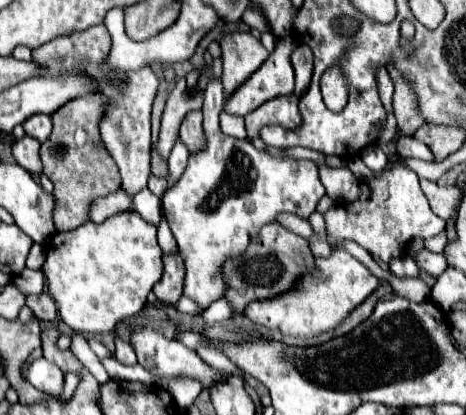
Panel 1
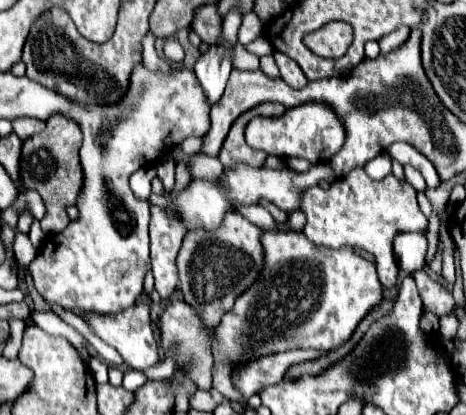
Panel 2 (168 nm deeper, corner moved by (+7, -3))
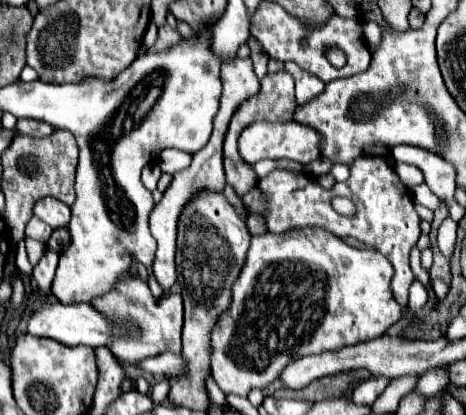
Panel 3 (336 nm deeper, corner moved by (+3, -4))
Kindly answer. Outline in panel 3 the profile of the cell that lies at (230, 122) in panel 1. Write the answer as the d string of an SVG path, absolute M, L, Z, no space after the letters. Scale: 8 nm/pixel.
M166 149L160 153L160 169L164 173L176 173L184 167L188 167L192 161L190 153L184 153L180 149Z

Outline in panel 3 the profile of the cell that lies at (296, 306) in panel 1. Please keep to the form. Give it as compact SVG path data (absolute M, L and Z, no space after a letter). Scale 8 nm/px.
M316 227L252 237L246 265L232 285L232 305L212 329L210 365L216 385L226 395L248 397L252 389L264 389L276 381L290 359L378 339L402 315L402 307L392 297L390 279L392 265L382 253L374 249L354 249Z

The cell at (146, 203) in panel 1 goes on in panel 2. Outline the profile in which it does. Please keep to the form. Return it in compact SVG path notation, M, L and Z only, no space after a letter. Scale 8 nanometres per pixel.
M144 166L144 168L136 170L130 176L130 188L132 188L132 192L138 198L146 198L148 200L148 196L150 196L150 182L152 182L154 176L156 176L156 168L154 166Z

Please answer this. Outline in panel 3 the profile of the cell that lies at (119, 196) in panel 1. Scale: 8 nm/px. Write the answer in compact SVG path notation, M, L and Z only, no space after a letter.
M44 197L40 201L36 201L34 205L34 215L38 219L42 219L44 223L48 223L52 229L56 227L66 227L70 223L70 207L64 205L62 201L54 199L54 197Z

